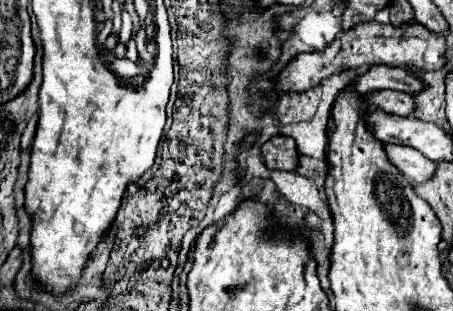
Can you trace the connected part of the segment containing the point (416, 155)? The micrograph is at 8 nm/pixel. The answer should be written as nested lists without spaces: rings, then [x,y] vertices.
[[[386,144],[386,152],[388,152],[388,158],[400,168],[400,172],[404,172],[404,176],[408,176],[408,180],[414,184],[430,180],[436,172],[436,162],[428,160],[426,156],[422,156],[418,150],[410,146]]]

